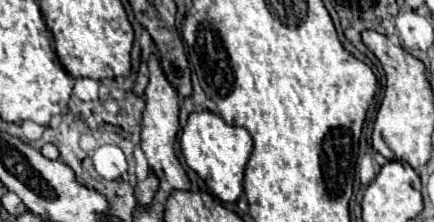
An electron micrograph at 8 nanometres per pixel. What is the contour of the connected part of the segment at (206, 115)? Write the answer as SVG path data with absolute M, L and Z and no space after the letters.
M203 110L189 114L189 120L181 134L181 152L191 170L197 172L207 184L207 188L223 202L235 202L243 192L243 172L253 150L253 140L249 132L241 126L227 124L221 116Z

